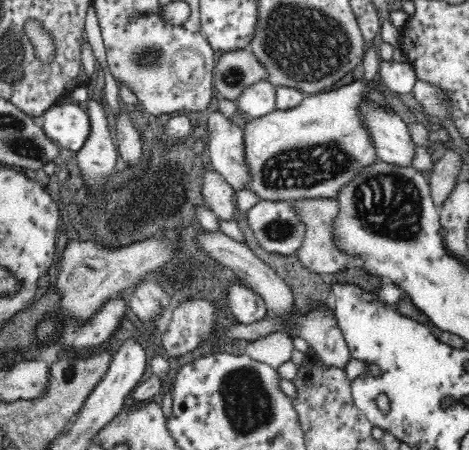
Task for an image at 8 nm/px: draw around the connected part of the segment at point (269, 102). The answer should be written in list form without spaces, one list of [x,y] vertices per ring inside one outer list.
[[[271,81],[255,83],[244,91],[236,103],[239,104],[239,109],[248,113],[250,117],[262,117],[278,110],[277,86]]]

